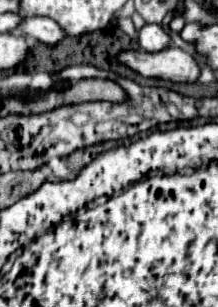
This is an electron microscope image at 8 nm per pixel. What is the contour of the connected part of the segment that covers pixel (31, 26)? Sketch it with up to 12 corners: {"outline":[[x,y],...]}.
{"outline":[[23,17],[17,33],[55,45],[65,31],[49,17]]}

